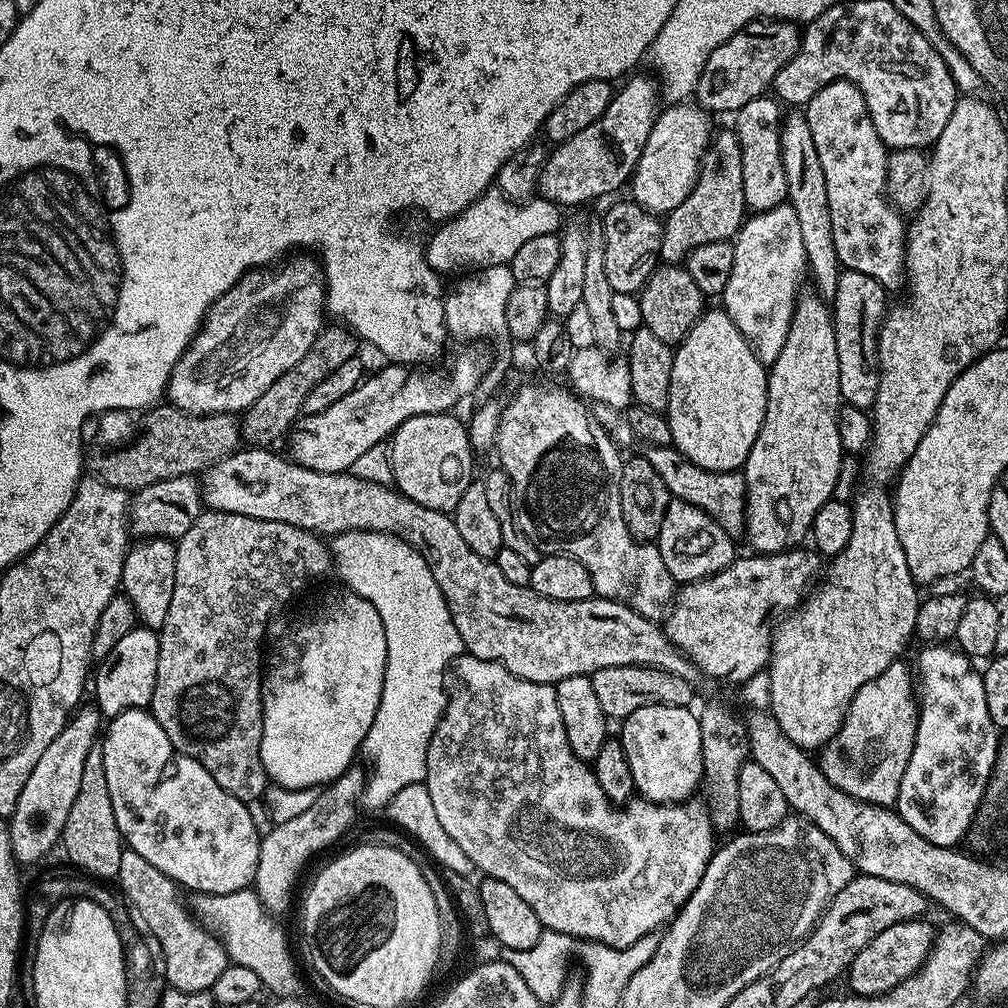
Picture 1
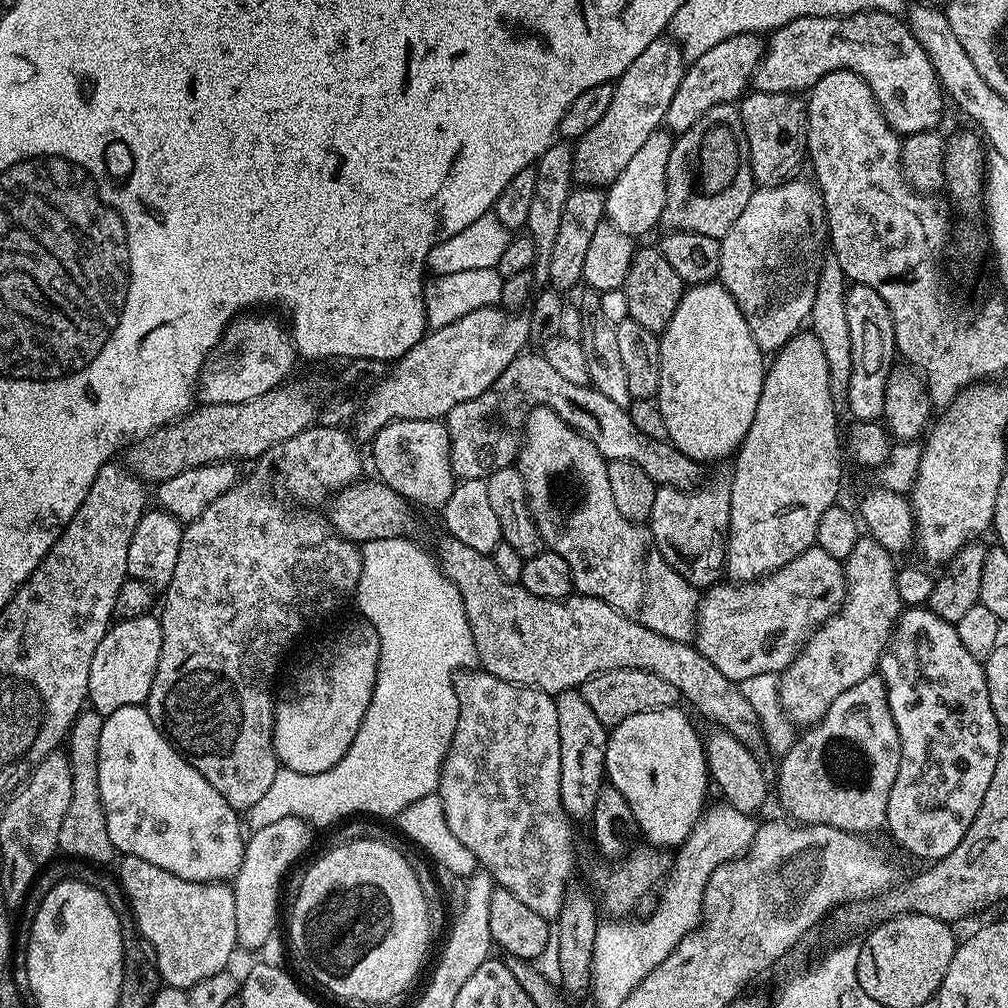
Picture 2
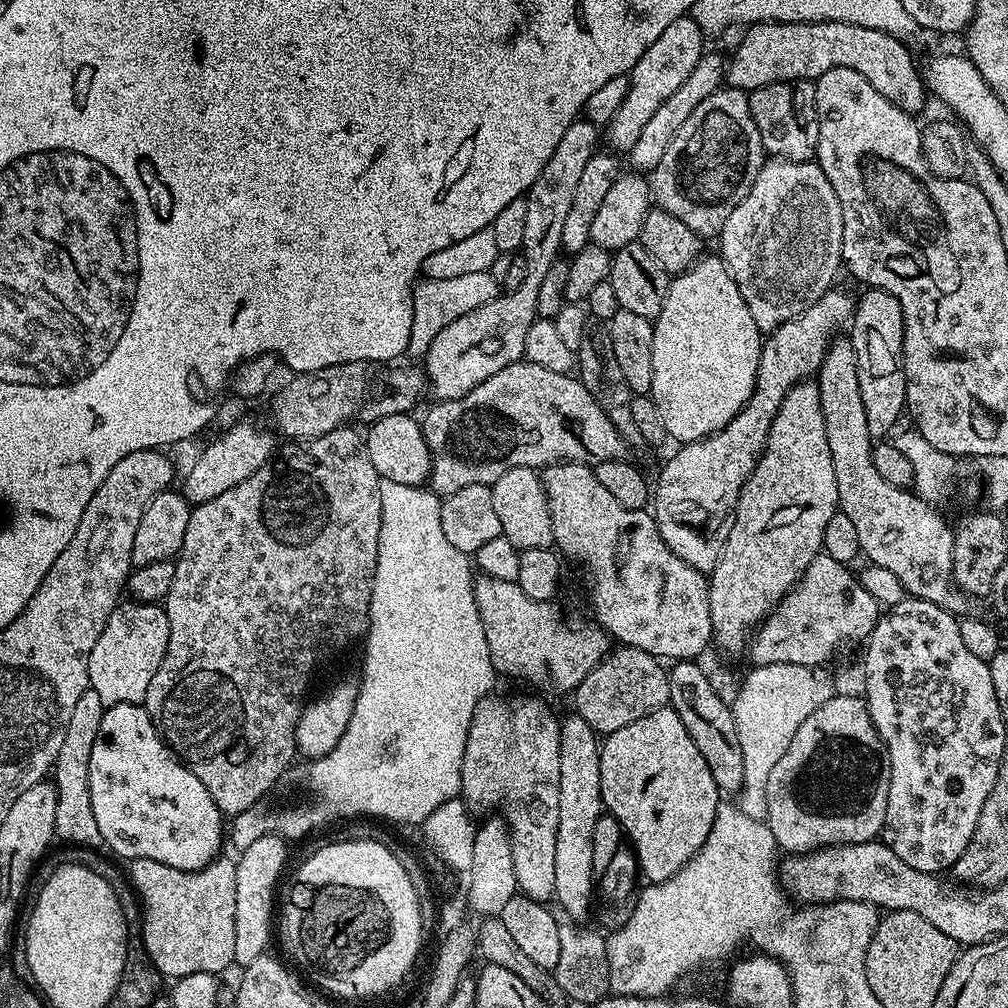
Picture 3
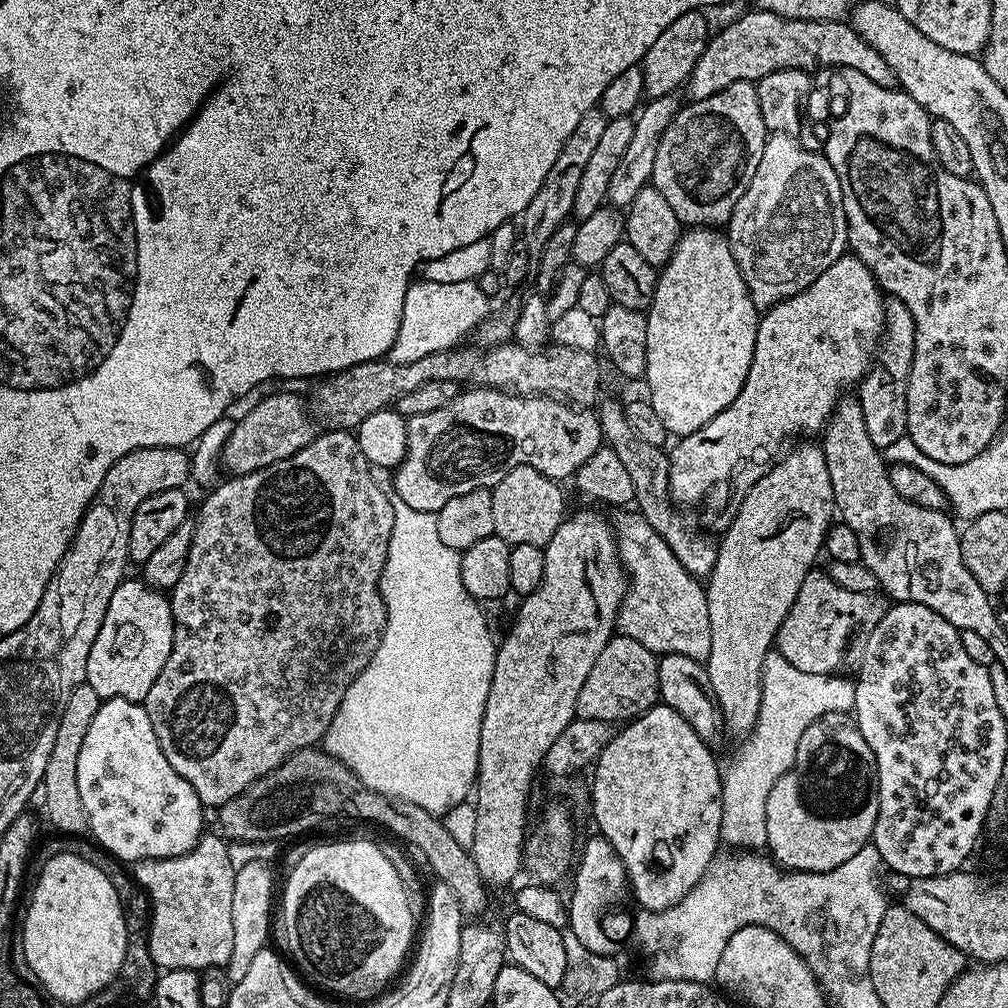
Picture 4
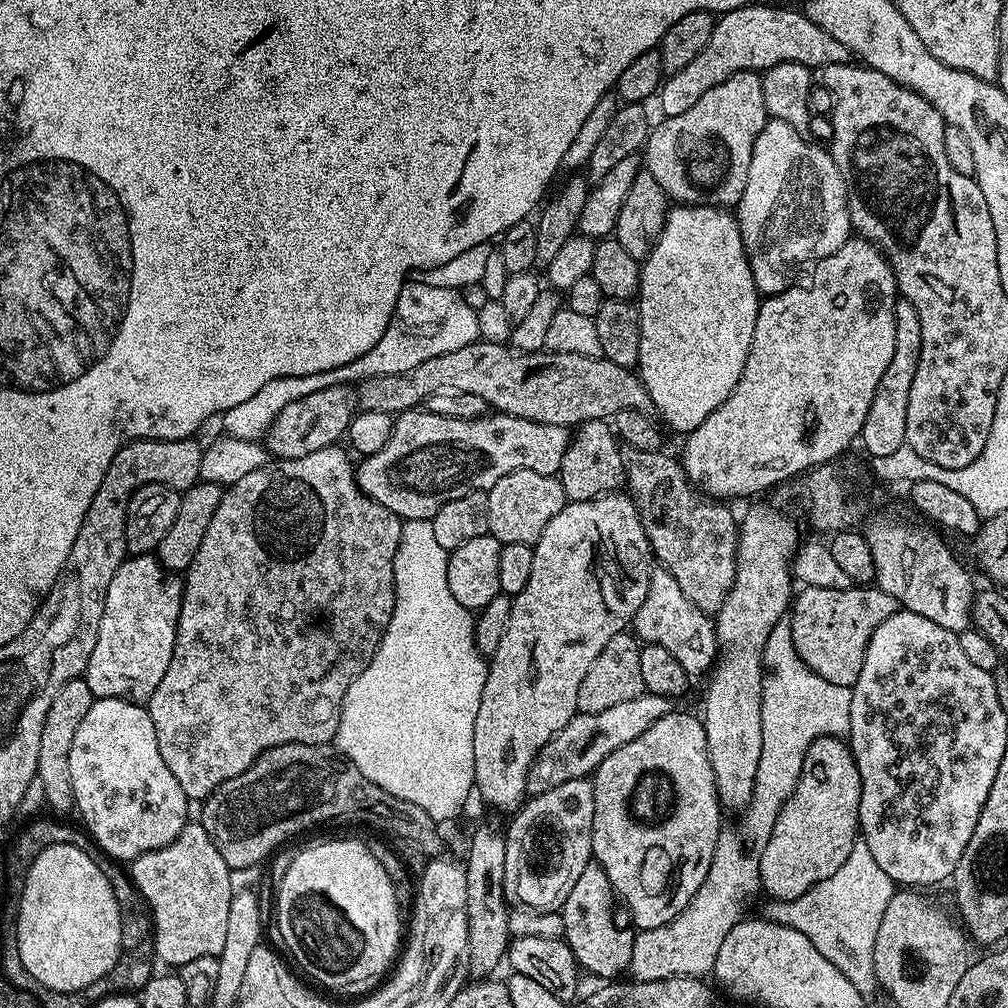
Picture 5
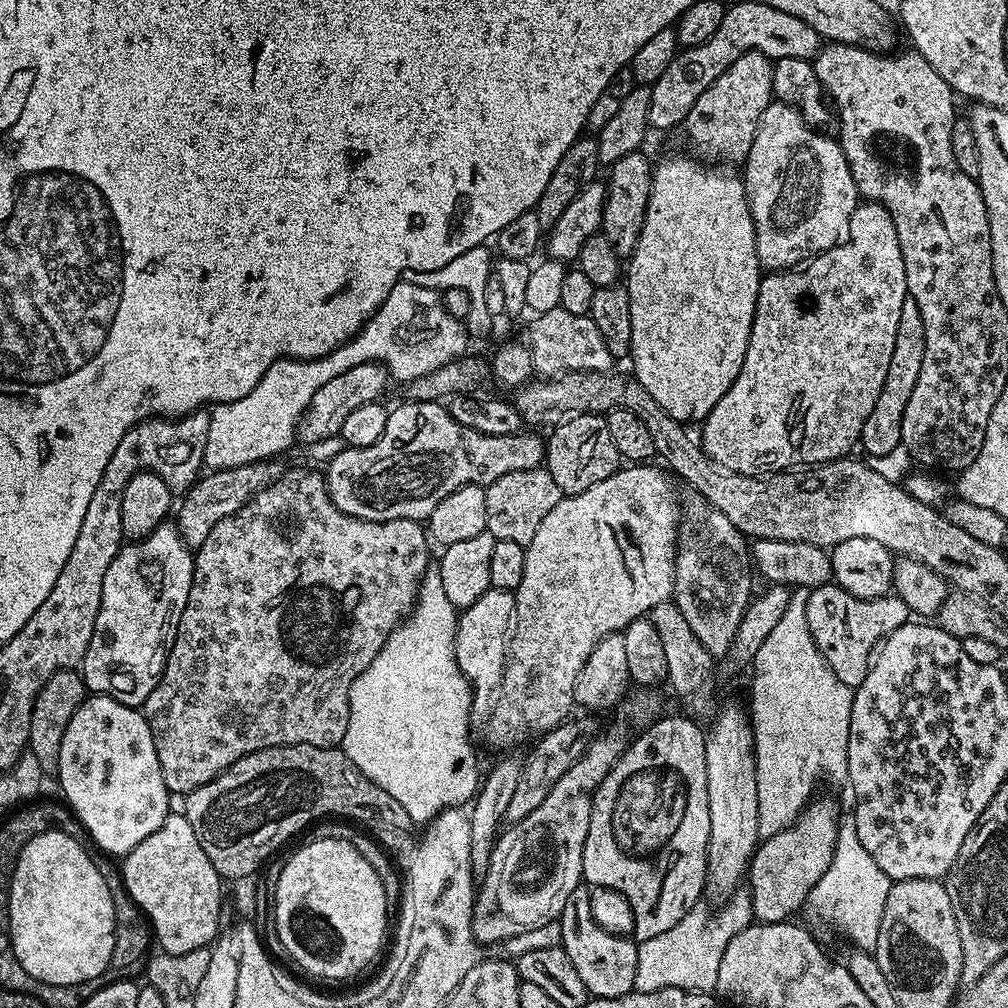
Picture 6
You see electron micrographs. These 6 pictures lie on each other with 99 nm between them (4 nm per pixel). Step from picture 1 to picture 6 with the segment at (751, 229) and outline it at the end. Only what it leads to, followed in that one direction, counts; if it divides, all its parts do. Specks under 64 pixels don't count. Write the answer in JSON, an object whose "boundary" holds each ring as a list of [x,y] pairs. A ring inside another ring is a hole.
{"boundary":[[[779,102],[768,104],[758,122],[750,154],[742,165],[742,183],[754,222],[755,255],[761,269],[799,269],[812,257],[839,244],[848,231],[848,220],[856,209],[858,193],[846,162],[846,154],[842,154],[839,143],[833,137],[831,140],[824,135],[828,134],[821,134],[811,128],[802,114],[798,114],[798,110]]]}

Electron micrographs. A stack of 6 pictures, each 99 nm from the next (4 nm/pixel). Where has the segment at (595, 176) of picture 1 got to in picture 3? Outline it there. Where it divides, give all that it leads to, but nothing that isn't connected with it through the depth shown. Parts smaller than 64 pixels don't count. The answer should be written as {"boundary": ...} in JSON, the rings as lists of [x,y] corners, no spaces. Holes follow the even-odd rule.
{"boundary":[[[691,15],[679,16],[662,34],[658,34],[658,39],[652,43],[650,50],[638,58],[638,62],[632,67],[628,76],[628,89],[626,90],[626,102],[614,114],[614,118],[606,125],[608,140],[617,148],[615,151],[620,154],[631,152],[632,147],[638,142],[642,130],[646,127],[646,122],[654,118],[654,112],[686,78],[690,78],[690,70],[698,66],[698,62],[704,57],[706,51],[706,33],[698,26],[698,22],[693,20]],[[620,151],[620,152],[619,152]]]}

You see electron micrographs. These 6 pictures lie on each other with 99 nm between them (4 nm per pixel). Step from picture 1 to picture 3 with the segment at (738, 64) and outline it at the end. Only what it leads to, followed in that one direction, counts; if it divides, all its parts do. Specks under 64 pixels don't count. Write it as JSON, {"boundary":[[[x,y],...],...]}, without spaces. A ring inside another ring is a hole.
{"boundary":[[[712,50],[705,51],[698,66],[694,66],[694,70],[690,70],[690,78],[686,78],[686,82],[682,82],[682,86],[678,86],[678,90],[674,90],[674,94],[670,94],[670,98],[666,98],[666,102],[662,102],[662,106],[658,106],[658,110],[654,112],[654,118],[650,118],[650,122],[646,122],[646,127],[642,130],[638,142],[634,144],[631,152],[627,153],[626,160],[636,167],[633,169],[637,173],[651,173],[652,169],[658,166],[658,162],[662,162],[662,154],[666,154],[666,146],[672,141],[672,135],[682,126],[682,122],[686,122],[686,118],[690,118],[690,114],[694,114],[694,110],[698,110],[698,106],[703,100],[710,98],[710,94],[714,94],[722,87],[725,80],[725,57],[720,57]]]}

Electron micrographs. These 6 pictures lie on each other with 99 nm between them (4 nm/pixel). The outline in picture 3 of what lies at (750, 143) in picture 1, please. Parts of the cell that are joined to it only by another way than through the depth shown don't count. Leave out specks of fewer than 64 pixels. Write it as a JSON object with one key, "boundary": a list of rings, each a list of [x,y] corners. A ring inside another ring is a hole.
{"boundary":[[[810,80],[774,82],[748,93],[750,114],[758,126],[762,146],[769,157],[802,162],[816,155],[818,120],[814,115],[814,84]]]}

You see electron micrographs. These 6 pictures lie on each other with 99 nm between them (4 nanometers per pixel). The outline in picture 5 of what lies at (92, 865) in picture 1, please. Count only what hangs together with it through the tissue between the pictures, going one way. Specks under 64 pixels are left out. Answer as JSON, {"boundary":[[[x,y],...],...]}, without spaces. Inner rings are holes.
{"boundary":[[[77,678],[75,680],[71,680],[70,682],[66,682],[62,686],[62,690],[58,690],[58,694],[54,694],[54,702],[50,702],[50,710],[46,714],[46,722],[42,726],[42,738],[39,739],[38,745],[38,770],[36,771],[36,779],[42,782],[42,794],[44,795],[44,803],[50,809],[53,808],[53,813],[56,814],[64,814],[60,812],[72,812],[74,808],[74,786],[70,786],[70,745],[74,742],[74,730],[78,730],[78,722],[82,722],[82,718],[86,718],[86,710],[90,710],[90,706],[93,702],[92,691],[90,690],[90,686],[88,685],[87,679]]]}

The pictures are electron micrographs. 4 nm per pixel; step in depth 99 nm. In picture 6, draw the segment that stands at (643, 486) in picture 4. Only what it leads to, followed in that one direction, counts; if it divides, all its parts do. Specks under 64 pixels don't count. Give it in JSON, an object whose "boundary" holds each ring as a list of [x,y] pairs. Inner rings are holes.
{"boundary":[[[692,498],[682,508],[672,573],[672,600],[682,618],[686,618],[690,630],[694,630],[694,638],[706,646],[712,657],[725,657],[734,642],[744,611],[754,596],[754,572],[750,567],[750,548],[745,536],[736,529],[734,522],[730,522],[730,518],[726,518],[726,514],[704,500]]]}

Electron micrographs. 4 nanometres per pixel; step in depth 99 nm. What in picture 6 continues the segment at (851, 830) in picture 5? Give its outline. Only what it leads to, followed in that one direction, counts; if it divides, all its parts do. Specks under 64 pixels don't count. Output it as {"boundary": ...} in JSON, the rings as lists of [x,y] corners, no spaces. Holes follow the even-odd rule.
{"boundary":[[[813,799],[800,811],[800,816],[783,832],[761,839],[756,852],[752,856],[746,873],[746,887],[752,894],[752,914],[762,924],[782,924],[793,919],[799,908],[803,909],[808,902],[812,888],[826,874],[830,862],[834,858],[836,839],[840,833],[842,813],[836,809],[832,800]]]}

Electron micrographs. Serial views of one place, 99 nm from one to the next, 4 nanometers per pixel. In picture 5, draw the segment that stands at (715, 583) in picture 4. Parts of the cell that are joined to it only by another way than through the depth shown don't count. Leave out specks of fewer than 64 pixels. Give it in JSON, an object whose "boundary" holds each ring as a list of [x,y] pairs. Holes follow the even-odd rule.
{"boundary":[[[768,504],[754,505],[745,514],[744,520],[742,516],[739,521],[734,586],[730,586],[730,594],[726,594],[726,602],[722,602],[719,612],[714,616],[719,659],[715,661],[710,672],[712,681],[709,682],[708,693],[704,696],[702,719],[720,806],[727,811],[729,808],[733,814],[744,811],[754,792],[754,778],[758,774],[758,758],[762,758],[764,647],[766,638],[770,638],[770,630],[779,620],[785,619],[794,599],[792,561],[801,543],[800,528],[786,513],[779,512]]]}

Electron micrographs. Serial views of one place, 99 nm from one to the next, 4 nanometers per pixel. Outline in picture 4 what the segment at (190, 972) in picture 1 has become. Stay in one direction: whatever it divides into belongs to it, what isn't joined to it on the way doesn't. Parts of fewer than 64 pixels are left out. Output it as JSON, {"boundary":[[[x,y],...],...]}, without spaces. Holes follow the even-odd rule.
{"boundary":[[[223,835],[200,837],[200,843],[186,854],[161,860],[138,860],[130,872],[137,885],[148,891],[151,905],[150,931],[147,933],[148,949],[157,969],[224,968],[230,962],[230,950],[234,950],[234,878],[236,865],[230,862],[229,841]]]}

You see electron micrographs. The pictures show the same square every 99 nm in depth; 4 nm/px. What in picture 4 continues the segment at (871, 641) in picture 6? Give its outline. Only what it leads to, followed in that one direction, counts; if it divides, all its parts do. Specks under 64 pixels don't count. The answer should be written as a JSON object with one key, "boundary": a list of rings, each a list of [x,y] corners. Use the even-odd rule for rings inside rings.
{"boundary":[[[810,571],[802,582],[802,590],[798,590],[794,606],[790,606],[790,614],[786,614],[778,630],[775,651],[780,652],[790,666],[806,670],[806,674],[831,676],[848,670],[844,668],[855,669],[864,656],[870,634],[874,634],[874,626],[882,622],[885,611],[883,595],[851,593],[832,580],[827,571]]]}

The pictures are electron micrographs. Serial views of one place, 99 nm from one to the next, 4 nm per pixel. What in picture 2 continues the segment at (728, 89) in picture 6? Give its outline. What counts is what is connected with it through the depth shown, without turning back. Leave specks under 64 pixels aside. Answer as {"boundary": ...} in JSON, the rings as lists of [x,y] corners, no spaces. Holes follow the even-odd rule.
{"boundary":[[[735,103],[719,104],[702,114],[690,130],[675,137],[668,163],[668,193],[660,224],[673,232],[723,238],[754,191],[750,146]]]}

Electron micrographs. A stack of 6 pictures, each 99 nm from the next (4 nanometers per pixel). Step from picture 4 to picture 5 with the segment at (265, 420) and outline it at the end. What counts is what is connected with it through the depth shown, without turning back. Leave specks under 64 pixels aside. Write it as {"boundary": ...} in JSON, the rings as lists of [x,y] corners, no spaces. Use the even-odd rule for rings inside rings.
{"boundary":[[[332,384],[306,398],[292,400],[274,418],[266,433],[266,447],[275,459],[289,460],[303,458],[305,454],[314,454],[314,450],[333,447],[336,440],[347,433],[352,417],[356,415],[358,405],[355,391],[347,384]]]}

